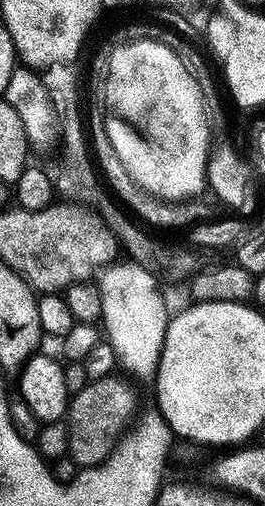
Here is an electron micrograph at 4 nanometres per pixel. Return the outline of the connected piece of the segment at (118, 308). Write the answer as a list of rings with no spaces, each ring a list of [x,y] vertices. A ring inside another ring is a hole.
[[[115,263],[99,277],[99,288],[103,299],[104,336],[111,343],[117,356],[117,364],[137,377],[152,378],[163,351],[171,309],[165,306],[158,278],[136,263]],[[105,325],[105,329],[104,329]]]

